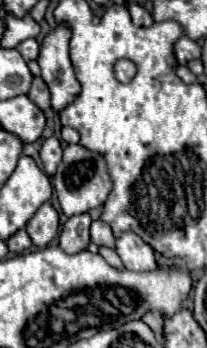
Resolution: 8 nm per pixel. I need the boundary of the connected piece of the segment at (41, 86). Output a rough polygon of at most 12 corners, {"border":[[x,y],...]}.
{"border":[[38,76],[28,96],[42,108],[50,108],[50,92]]}

